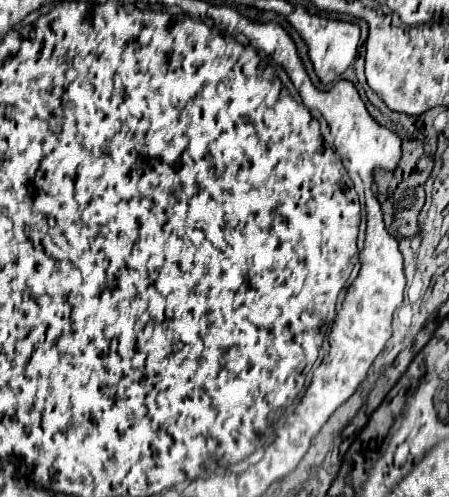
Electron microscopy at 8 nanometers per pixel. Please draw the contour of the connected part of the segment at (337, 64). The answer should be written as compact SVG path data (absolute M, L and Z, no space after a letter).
M309 13L309 33L305 31L305 43L309 47L309 59L315 67L317 77L321 79L321 83L331 83L353 63L359 45L359 27L351 21Z

